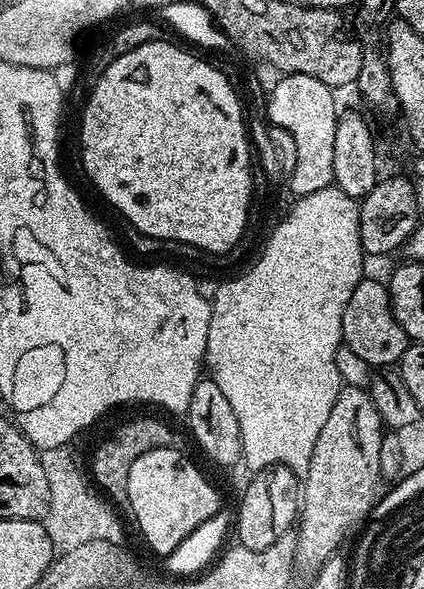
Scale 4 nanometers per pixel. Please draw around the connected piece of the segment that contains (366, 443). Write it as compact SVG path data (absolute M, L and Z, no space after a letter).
M348 384L340 388L338 399L334 399L334 407L330 407L330 415L318 435L318 443L314 443L314 455L310 455L310 463L302 477L302 504L298 510L296 560L303 568L305 565L309 571L319 569L327 557L333 556L339 550L336 548L343 543L348 528L363 513L368 515L373 512L373 504L378 497L376 481L381 480L380 452L385 432L384 420L378 415L378 407L374 407L372 394L367 388L359 389L356 385Z

